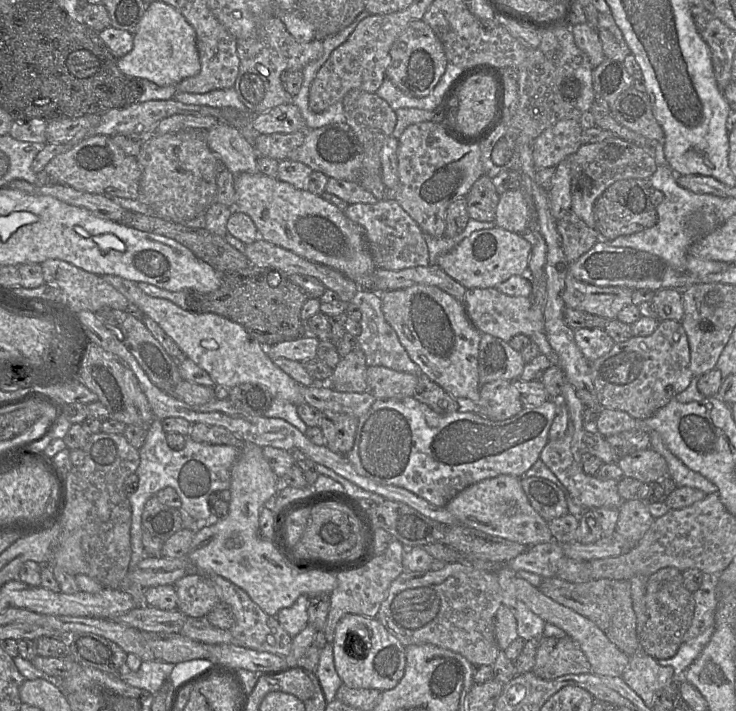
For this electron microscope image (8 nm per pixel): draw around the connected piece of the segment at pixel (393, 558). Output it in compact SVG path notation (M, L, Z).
M393 538L382 554L374 556L364 566L336 574L337 586L329 595L330 609L323 628L326 643L333 643L336 626L347 614L377 618L391 583L404 571L402 564L404 552L405 547L400 541Z

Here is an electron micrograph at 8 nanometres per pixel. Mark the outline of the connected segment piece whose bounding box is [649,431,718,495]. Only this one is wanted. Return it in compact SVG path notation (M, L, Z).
M649 431L650 447L659 453L666 461L670 478L677 487L692 487L704 493L718 494L718 487L698 472L689 469L679 458L677 458L664 444L659 434Z

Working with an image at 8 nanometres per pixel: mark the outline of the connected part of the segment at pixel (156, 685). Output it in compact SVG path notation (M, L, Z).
M156 659L142 661L138 671L118 675L118 677L129 686L144 689L155 695L163 683L168 680L174 665Z

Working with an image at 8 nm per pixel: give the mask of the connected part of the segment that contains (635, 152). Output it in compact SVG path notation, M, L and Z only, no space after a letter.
M619 137L581 145L569 156L571 170L571 210L590 228L596 229L594 204L614 182L624 179L648 180L657 168L654 157L643 148Z

